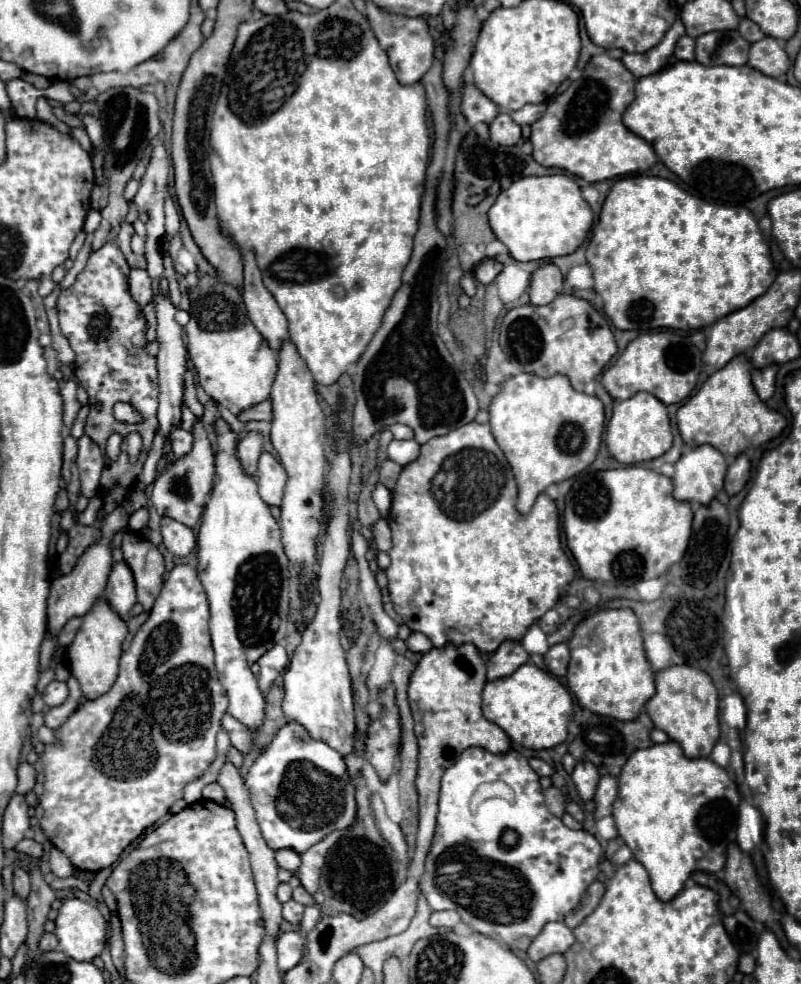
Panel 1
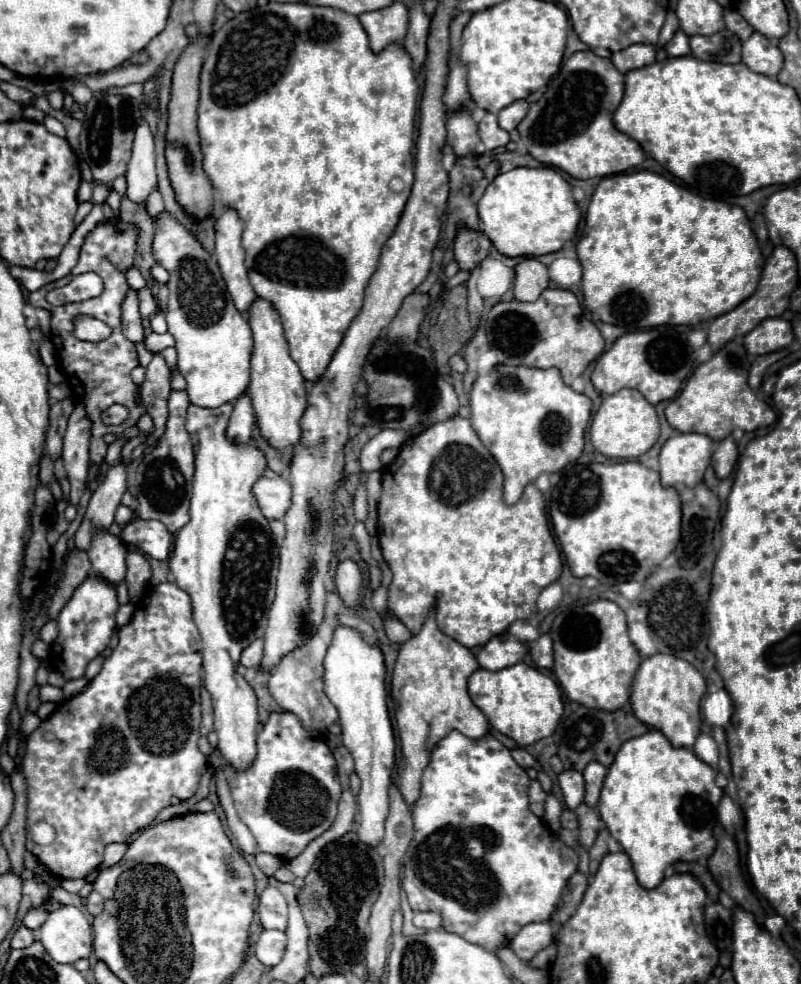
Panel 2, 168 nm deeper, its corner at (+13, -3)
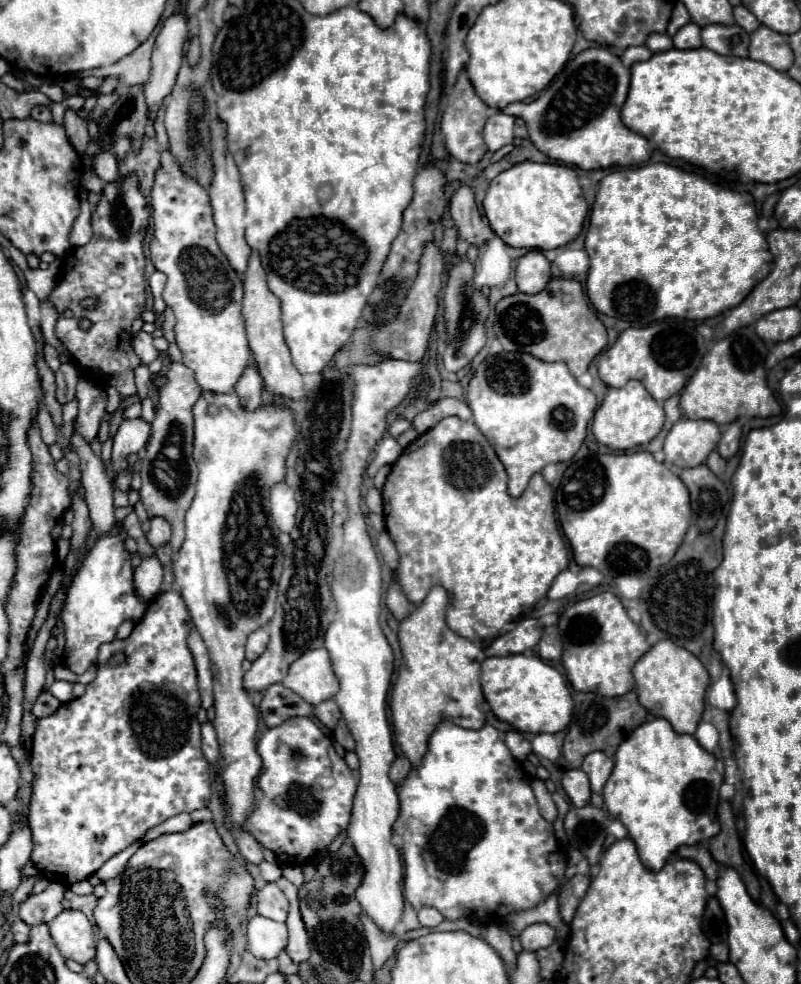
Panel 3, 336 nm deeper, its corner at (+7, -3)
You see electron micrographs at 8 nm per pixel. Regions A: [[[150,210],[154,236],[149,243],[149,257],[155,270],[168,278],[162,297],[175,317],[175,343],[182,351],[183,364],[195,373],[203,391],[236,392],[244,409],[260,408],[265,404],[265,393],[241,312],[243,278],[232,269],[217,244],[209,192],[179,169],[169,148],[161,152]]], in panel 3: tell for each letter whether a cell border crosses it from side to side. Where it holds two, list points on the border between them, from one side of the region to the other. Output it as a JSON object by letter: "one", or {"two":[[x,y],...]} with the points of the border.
{"A":{"two":[[252,362],[243,370],[235,383],[235,391]]}}

